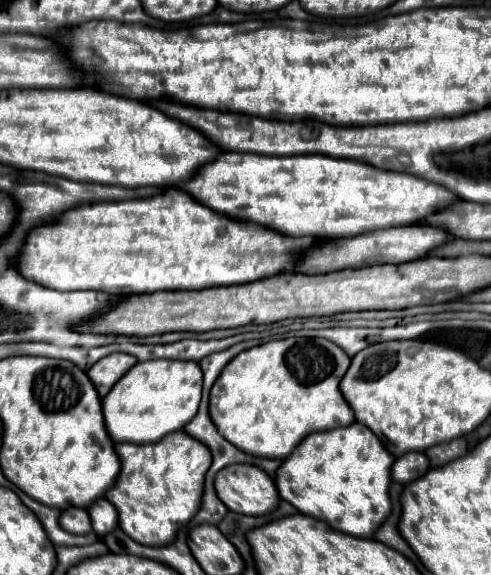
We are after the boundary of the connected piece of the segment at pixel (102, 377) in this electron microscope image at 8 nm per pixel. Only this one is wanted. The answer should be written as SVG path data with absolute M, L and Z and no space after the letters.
M122 352L110 354L110 356L102 358L100 362L96 362L96 364L88 370L88 376L92 378L92 382L94 382L94 386L96 386L98 394L100 394L100 398L104 398L104 396L110 392L110 388L112 388L136 362L138 362L136 356L132 356L132 354L122 354Z

